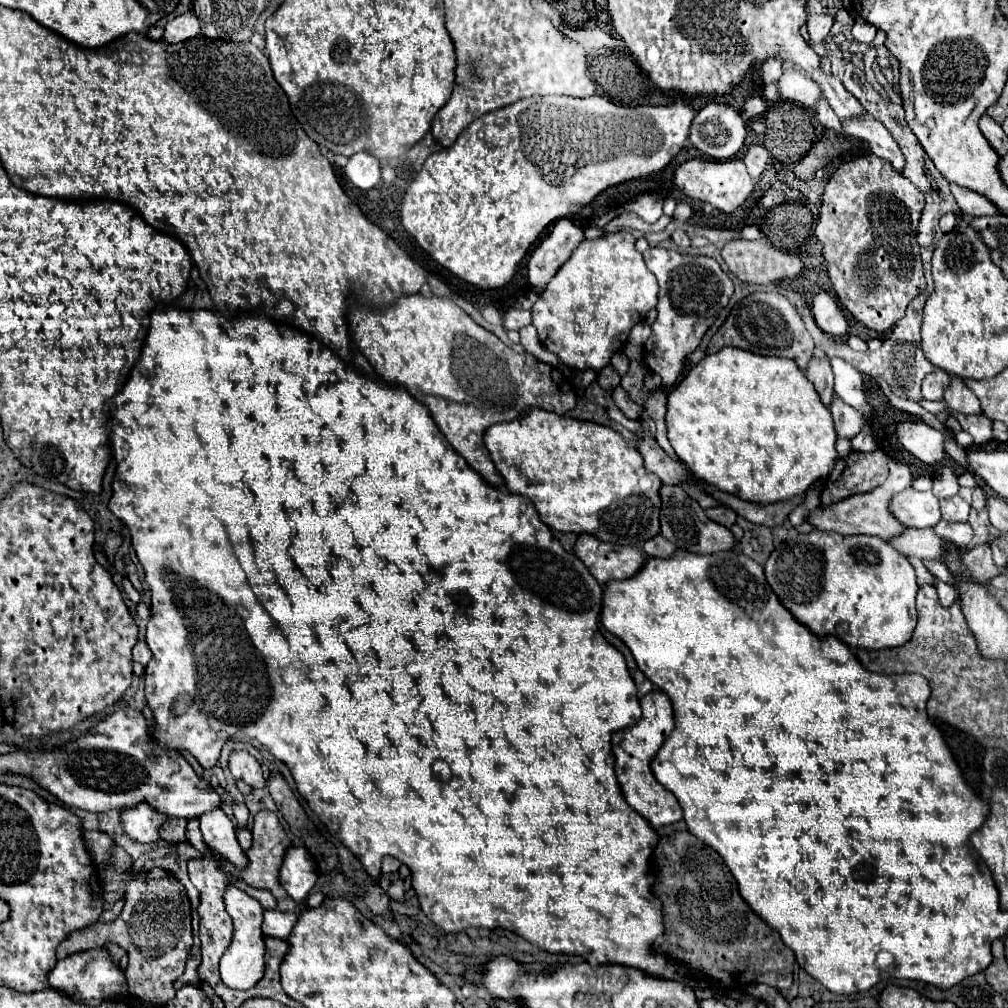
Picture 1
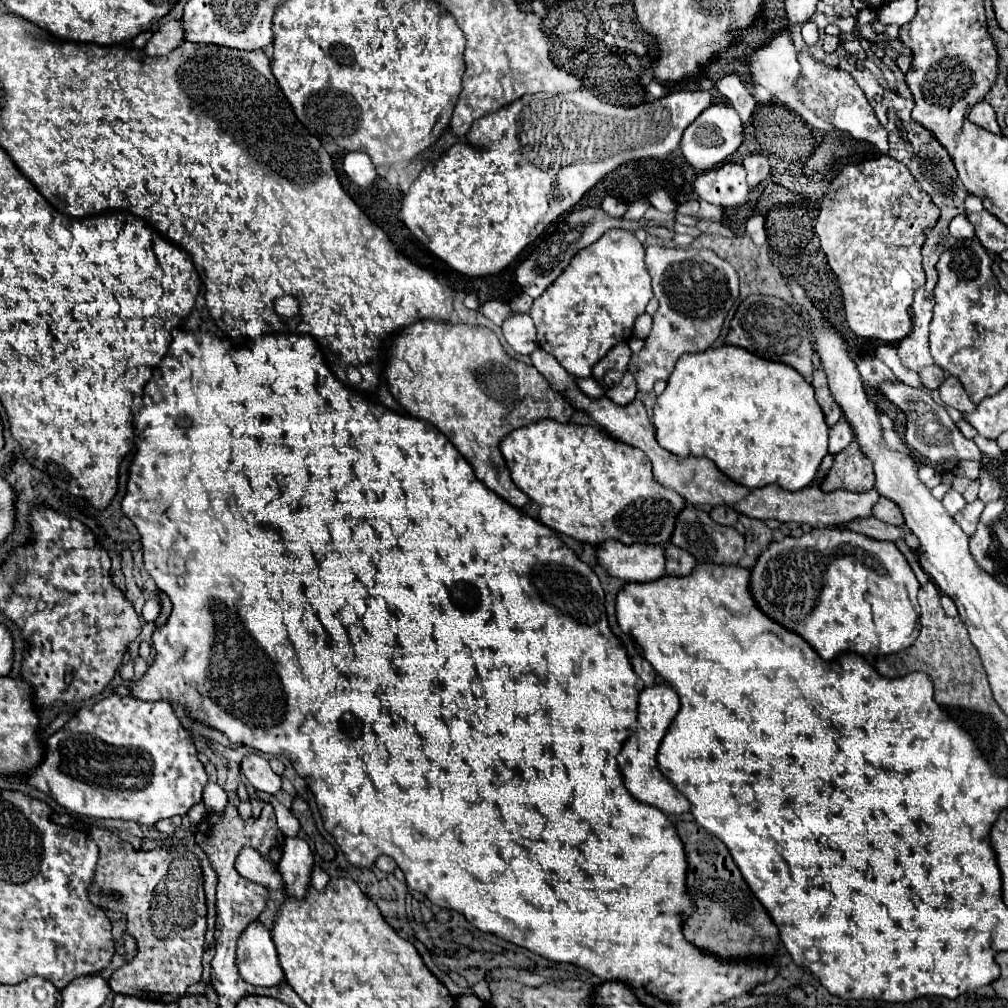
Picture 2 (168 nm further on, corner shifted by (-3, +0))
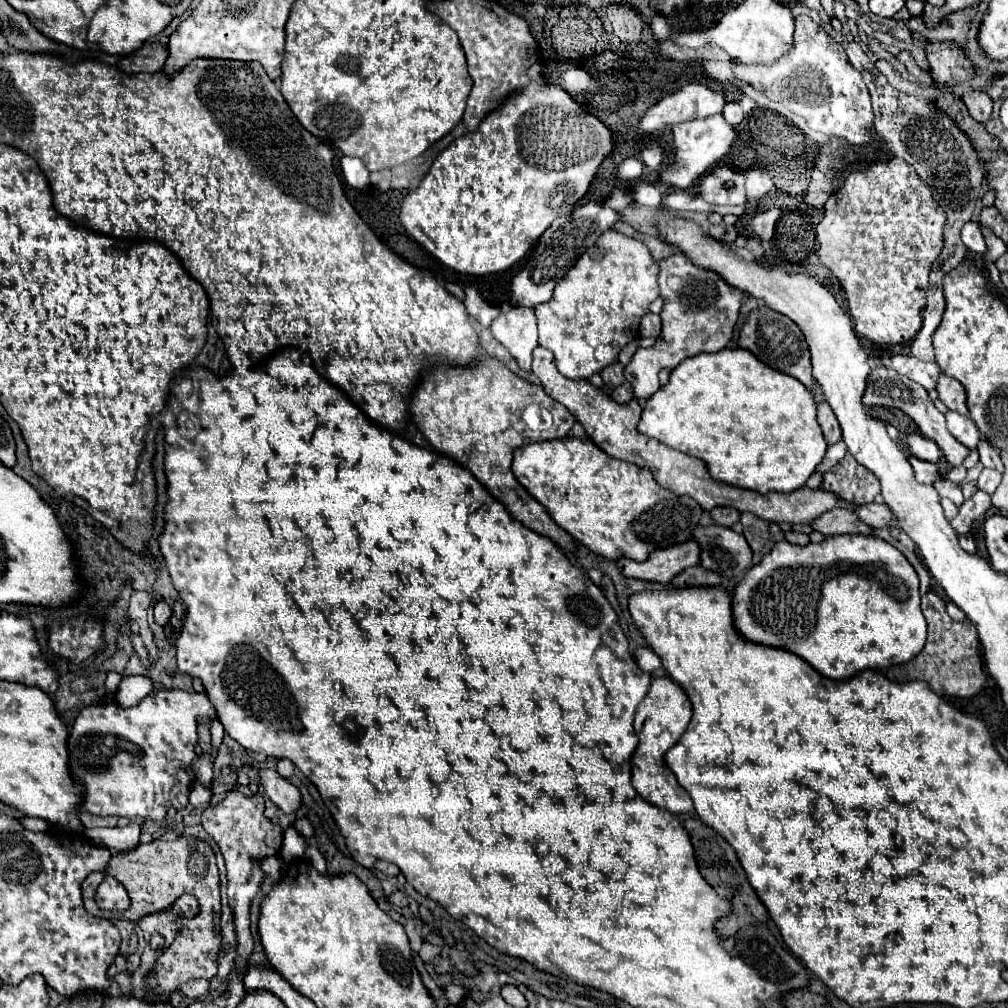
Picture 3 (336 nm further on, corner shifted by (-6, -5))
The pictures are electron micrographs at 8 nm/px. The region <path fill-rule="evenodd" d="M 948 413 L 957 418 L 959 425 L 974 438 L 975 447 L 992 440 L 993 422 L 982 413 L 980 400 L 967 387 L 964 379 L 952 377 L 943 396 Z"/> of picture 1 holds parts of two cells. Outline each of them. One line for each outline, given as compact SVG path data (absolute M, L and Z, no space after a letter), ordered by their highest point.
M958 376L952 377L949 386L945 389L943 400L949 409L960 413L968 415L982 413L977 395L967 387L964 379Z
M949 409L948 413L957 418L959 425L965 432L971 434L972 438L974 438L975 447L980 447L992 440L993 422L985 414L968 415L952 409Z

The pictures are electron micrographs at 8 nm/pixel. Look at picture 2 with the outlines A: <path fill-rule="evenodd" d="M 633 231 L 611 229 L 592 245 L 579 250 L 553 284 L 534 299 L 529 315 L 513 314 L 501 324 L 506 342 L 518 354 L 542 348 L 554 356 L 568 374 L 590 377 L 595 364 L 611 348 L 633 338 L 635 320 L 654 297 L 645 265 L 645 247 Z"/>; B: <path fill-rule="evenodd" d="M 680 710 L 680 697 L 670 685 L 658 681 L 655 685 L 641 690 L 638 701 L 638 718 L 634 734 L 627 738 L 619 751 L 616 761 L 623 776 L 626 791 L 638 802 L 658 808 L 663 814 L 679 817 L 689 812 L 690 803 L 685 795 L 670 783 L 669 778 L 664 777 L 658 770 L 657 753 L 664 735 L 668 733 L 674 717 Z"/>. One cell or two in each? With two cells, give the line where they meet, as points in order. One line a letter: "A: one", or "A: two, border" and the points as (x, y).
A: two, border (530, 315), (536, 331), (539, 347)
B: one

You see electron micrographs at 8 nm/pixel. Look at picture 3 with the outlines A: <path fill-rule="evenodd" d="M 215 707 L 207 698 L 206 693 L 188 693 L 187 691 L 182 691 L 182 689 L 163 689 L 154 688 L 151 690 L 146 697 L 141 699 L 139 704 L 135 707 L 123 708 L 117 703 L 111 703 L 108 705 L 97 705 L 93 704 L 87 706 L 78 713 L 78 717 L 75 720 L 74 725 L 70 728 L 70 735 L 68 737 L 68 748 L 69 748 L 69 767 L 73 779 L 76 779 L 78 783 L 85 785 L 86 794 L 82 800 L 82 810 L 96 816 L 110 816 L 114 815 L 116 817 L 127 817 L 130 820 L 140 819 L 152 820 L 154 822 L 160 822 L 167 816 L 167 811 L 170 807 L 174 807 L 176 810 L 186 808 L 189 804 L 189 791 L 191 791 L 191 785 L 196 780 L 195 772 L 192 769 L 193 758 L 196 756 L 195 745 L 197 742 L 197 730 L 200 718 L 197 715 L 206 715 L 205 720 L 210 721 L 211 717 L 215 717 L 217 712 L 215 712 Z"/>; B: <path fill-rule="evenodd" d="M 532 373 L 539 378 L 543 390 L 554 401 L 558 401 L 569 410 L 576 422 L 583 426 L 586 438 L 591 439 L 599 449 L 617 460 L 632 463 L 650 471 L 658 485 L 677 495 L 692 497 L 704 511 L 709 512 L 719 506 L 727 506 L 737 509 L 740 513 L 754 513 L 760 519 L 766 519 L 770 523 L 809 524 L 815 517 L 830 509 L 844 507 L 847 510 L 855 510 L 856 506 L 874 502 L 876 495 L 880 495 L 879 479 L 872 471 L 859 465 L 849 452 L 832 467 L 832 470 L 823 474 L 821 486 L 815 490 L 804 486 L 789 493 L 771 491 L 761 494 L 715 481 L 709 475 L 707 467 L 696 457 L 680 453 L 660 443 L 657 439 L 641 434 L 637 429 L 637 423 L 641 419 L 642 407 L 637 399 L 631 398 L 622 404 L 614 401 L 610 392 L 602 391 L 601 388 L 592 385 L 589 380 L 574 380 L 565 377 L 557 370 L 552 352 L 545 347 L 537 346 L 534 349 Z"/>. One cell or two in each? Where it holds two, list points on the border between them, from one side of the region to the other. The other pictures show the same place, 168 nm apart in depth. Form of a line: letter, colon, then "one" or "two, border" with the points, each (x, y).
A: one
B: two, border (820, 489), (835, 494), (844, 502), (855, 506)

